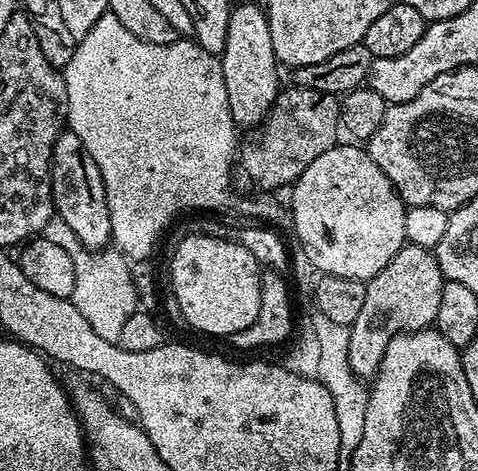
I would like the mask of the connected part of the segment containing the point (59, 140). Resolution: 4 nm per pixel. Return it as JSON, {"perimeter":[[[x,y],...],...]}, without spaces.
{"perimeter":[[[70,129],[61,130],[54,141],[52,150],[52,205],[55,214],[70,229],[74,229],[74,237],[82,241],[89,249],[104,249],[112,238],[110,225],[110,209],[106,201],[106,189],[102,181],[102,173],[98,173],[98,165],[90,153],[86,153],[86,145]]]}

